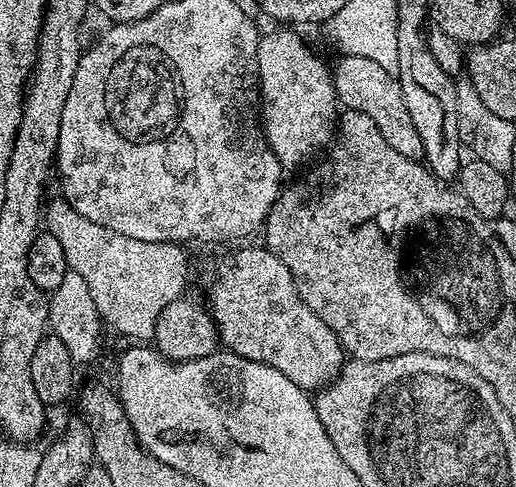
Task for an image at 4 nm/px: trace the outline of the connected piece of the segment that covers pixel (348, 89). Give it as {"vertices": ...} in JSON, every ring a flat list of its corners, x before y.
{"vertices":[[341,55,336,68,331,69,332,85,336,91,337,101,344,108,353,108,367,114,374,121,374,126,382,130,382,138,392,149,398,150,411,160,423,161,422,138,418,138,418,130,414,130,414,122,410,122,410,110,406,110,406,98,402,98,402,86,393,73,382,70,378,62,370,62,370,58]]}

